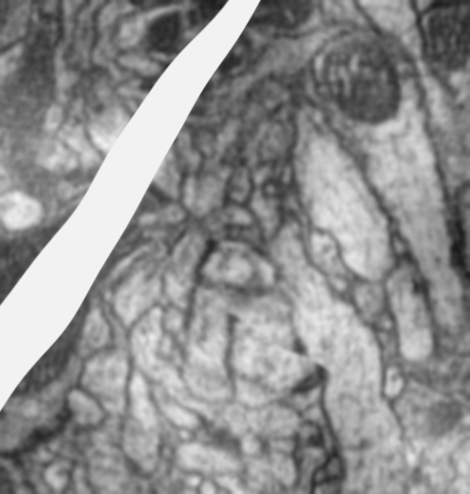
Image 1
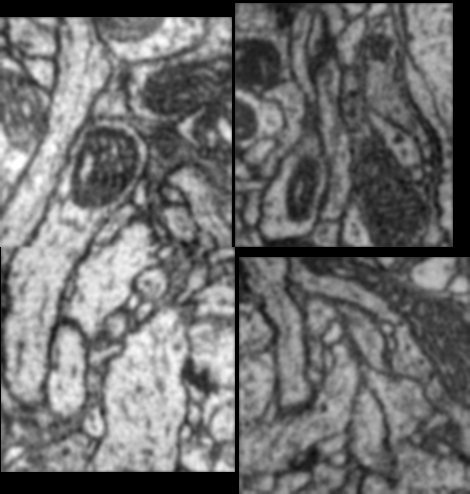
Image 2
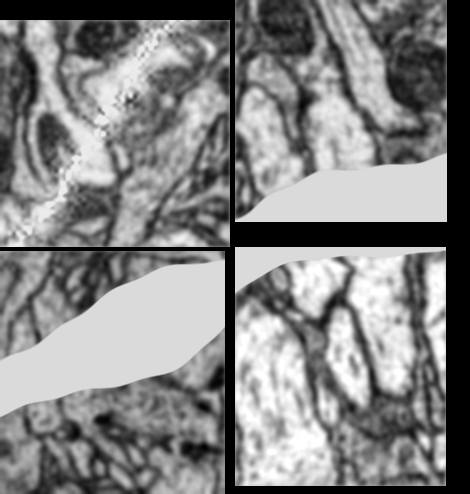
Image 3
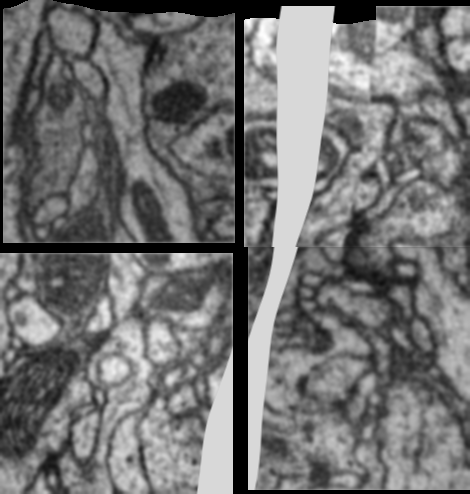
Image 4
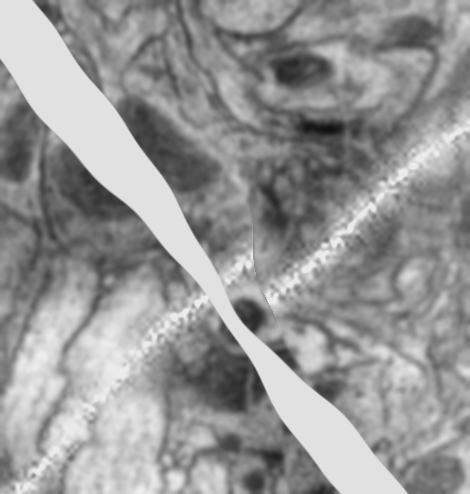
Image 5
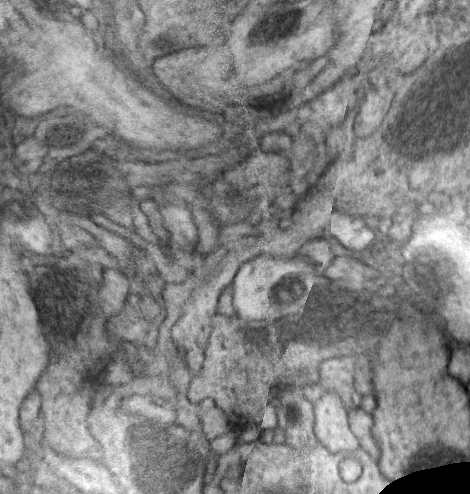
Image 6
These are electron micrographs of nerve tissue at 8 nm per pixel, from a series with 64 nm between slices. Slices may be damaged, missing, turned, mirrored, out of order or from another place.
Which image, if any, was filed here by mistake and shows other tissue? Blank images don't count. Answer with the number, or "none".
none

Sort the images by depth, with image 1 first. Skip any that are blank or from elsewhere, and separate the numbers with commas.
1, 2, 3, 4, 5, 6

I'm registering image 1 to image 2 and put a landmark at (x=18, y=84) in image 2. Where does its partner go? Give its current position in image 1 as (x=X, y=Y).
(x=450, y=5)

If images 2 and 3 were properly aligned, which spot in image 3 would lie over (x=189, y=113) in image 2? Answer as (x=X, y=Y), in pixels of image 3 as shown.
(x=201, y=43)

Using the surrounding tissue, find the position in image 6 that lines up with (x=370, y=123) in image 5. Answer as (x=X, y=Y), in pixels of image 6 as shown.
(x=223, y=109)

